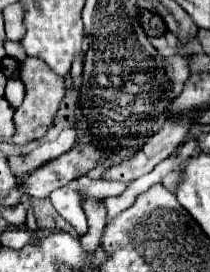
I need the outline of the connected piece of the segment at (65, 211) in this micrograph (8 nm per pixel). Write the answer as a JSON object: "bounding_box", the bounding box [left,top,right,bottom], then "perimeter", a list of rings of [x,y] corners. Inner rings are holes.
{"bounding_box":[50,186,88,236],"perimeter":[[[62,186],[50,194],[50,200],[52,200],[54,208],[58,210],[58,214],[74,226],[78,236],[82,236],[82,234],[86,234],[88,226],[86,226],[86,214],[80,208],[82,204],[76,202],[76,198],[78,198],[78,194],[70,186]]]}

